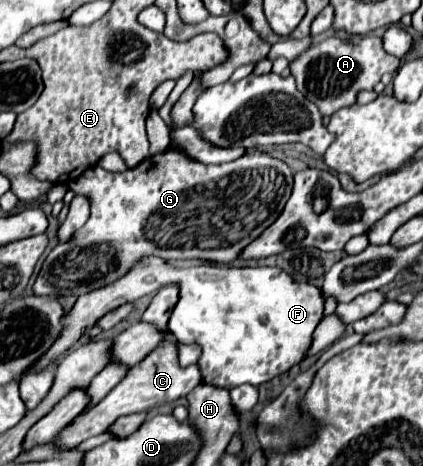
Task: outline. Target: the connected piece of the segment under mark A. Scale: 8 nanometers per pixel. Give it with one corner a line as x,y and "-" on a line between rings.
353,35
349,39
329,37
321,43
311,45
295,61
289,63
289,69
297,81
297,89
319,107
323,117
331,117
335,111
353,105
359,91
371,91
385,73
395,73
399,65
401,61
397,57
385,53
381,37

